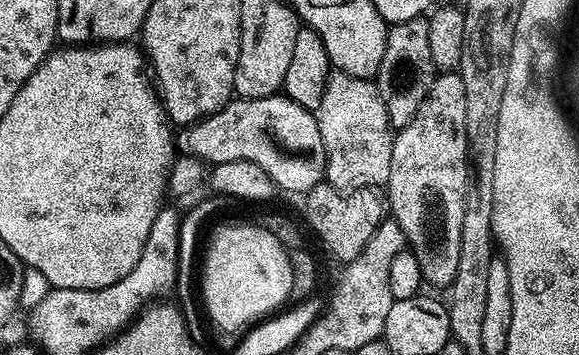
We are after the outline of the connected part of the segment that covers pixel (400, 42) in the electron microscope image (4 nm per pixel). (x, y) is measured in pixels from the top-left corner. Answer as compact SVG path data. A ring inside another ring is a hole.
M427 16L409 18L405 22L390 25L385 42L385 58L381 58L379 67L377 87L385 102L385 110L391 120L392 129L403 128L411 121L413 114L417 114L417 106L425 102L425 94L429 94L429 86L433 86L436 75L433 54L429 51Z

